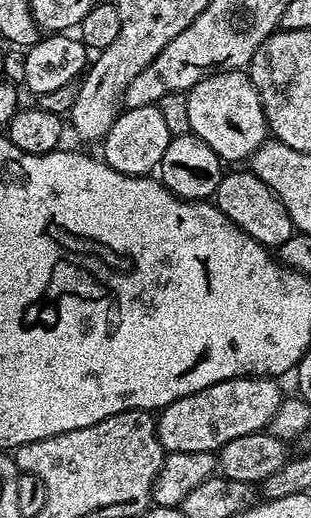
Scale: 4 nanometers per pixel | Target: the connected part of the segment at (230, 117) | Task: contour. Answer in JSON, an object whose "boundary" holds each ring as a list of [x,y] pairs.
{"boundary":[[[221,69],[205,75],[198,85],[187,91],[190,105],[190,132],[198,136],[210,149],[214,149],[216,156],[225,164],[236,165],[239,159],[251,160],[252,154],[269,138],[268,122],[262,109],[262,101],[258,97],[258,89],[254,89],[252,78],[240,69]]]}

